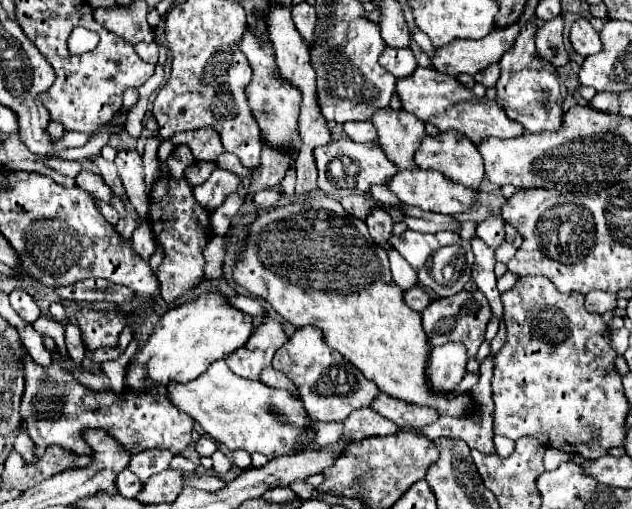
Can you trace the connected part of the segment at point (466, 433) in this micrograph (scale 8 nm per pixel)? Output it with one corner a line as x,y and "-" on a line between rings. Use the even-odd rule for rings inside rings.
488,354
480,362
480,382
470,390
478,402
478,412
468,418
450,418
440,416
434,424
424,426
422,430
412,430
422,434
428,440
436,440
440,436
446,438
460,438
470,448
480,452
494,452
492,444
492,396
490,396
490,380
494,370
494,354

